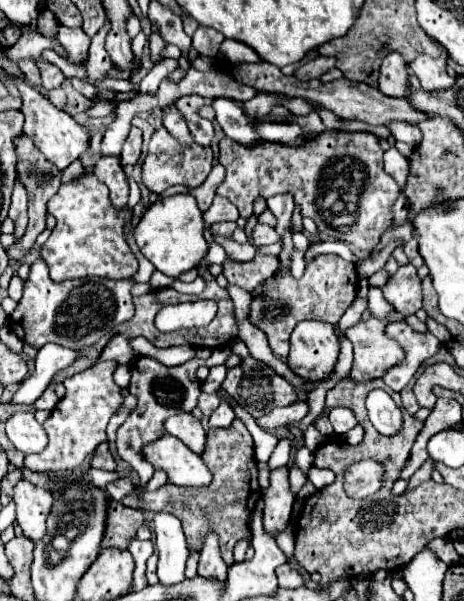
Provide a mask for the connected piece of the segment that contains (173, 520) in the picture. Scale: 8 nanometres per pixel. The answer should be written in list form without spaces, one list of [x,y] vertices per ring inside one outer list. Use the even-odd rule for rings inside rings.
[[[155,513],[155,545],[159,553],[157,575],[161,585],[175,585],[185,579],[185,561],[189,549],[181,521],[169,513]]]

